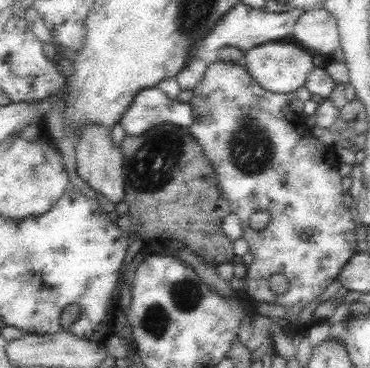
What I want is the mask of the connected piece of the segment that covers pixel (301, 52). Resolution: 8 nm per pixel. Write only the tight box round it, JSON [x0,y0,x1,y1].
[244,41,315,94]

